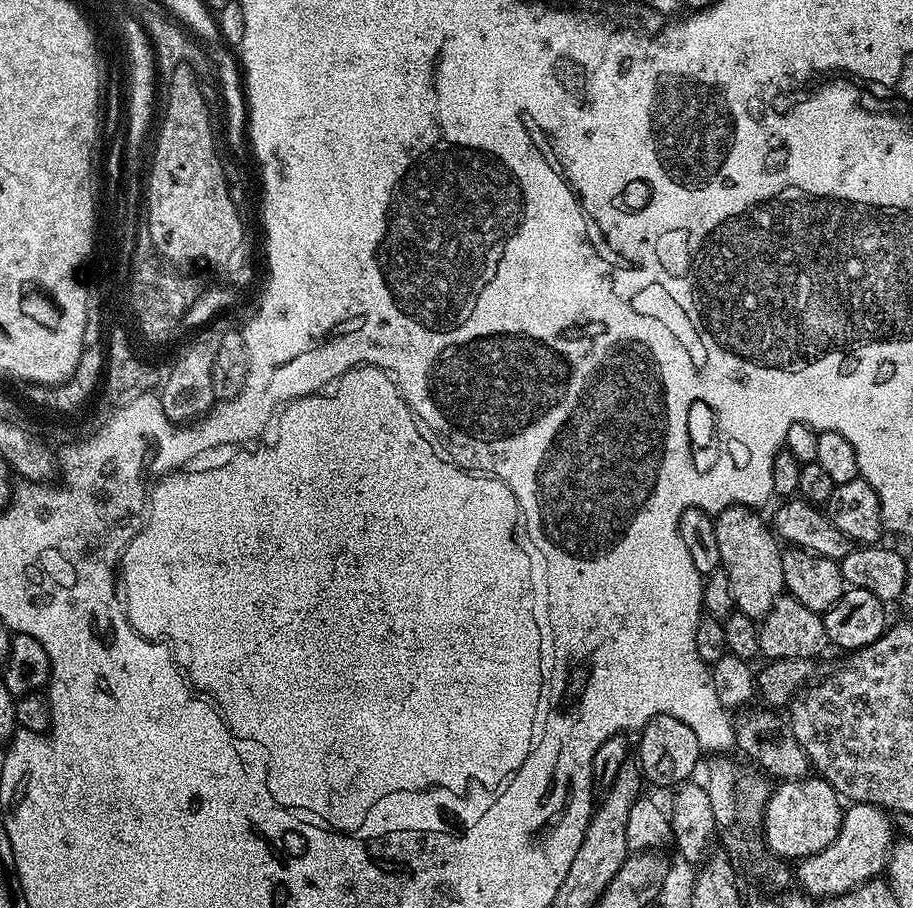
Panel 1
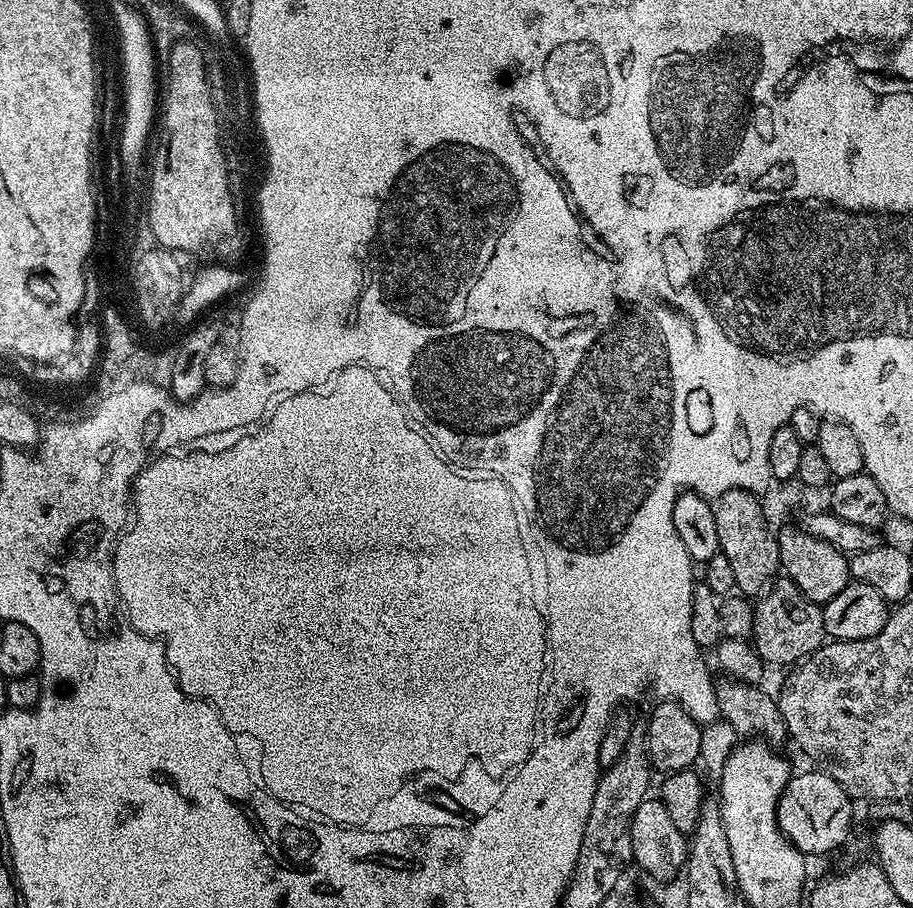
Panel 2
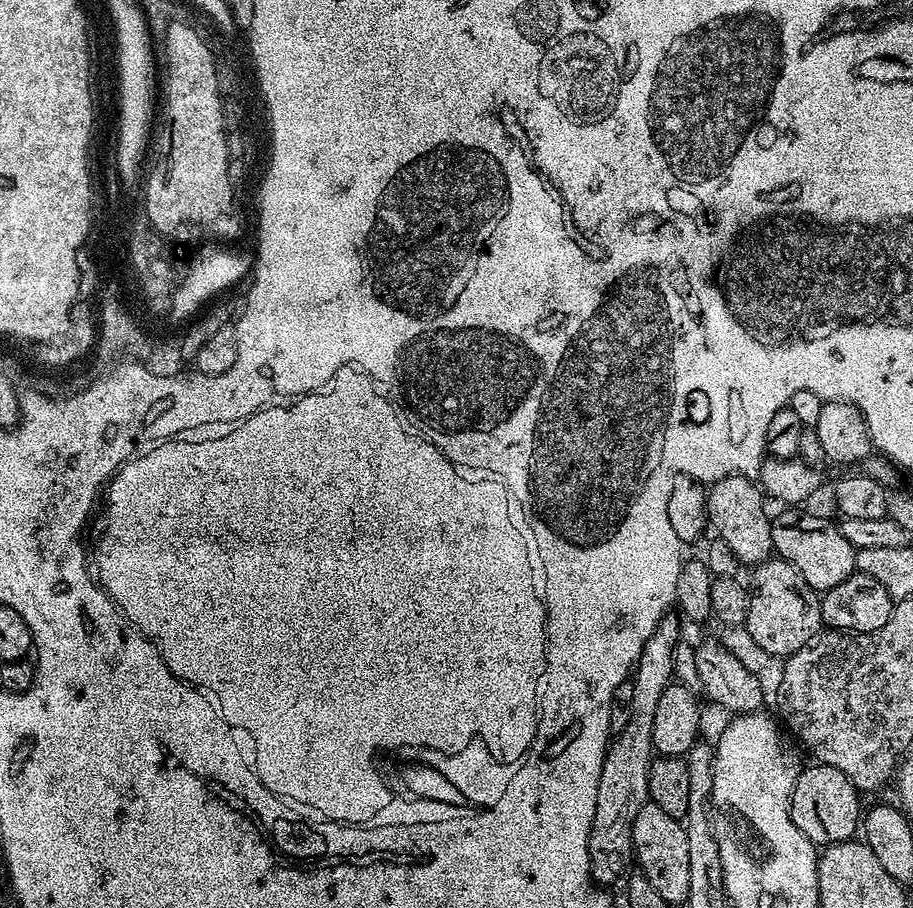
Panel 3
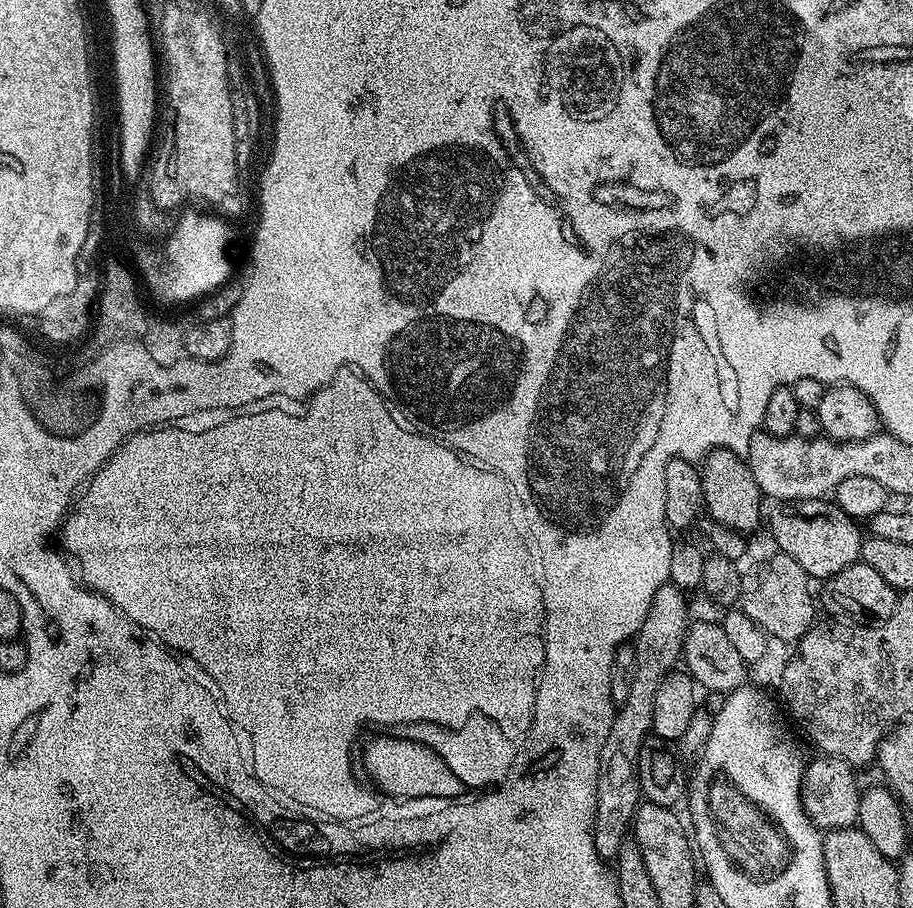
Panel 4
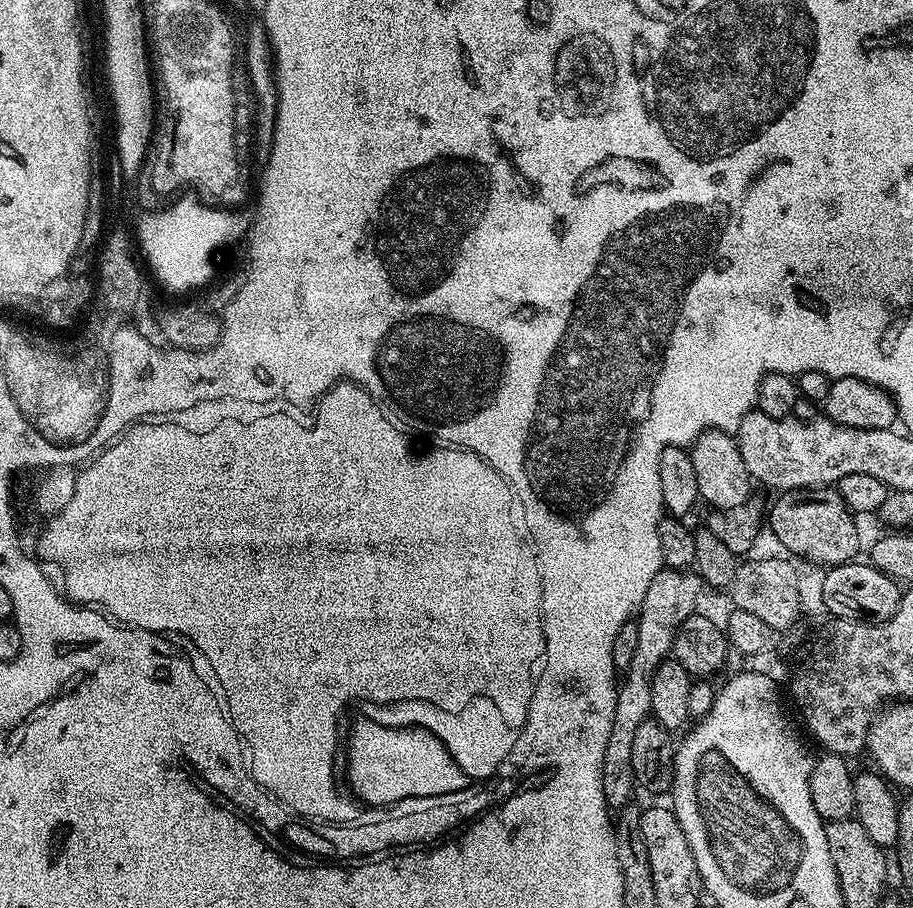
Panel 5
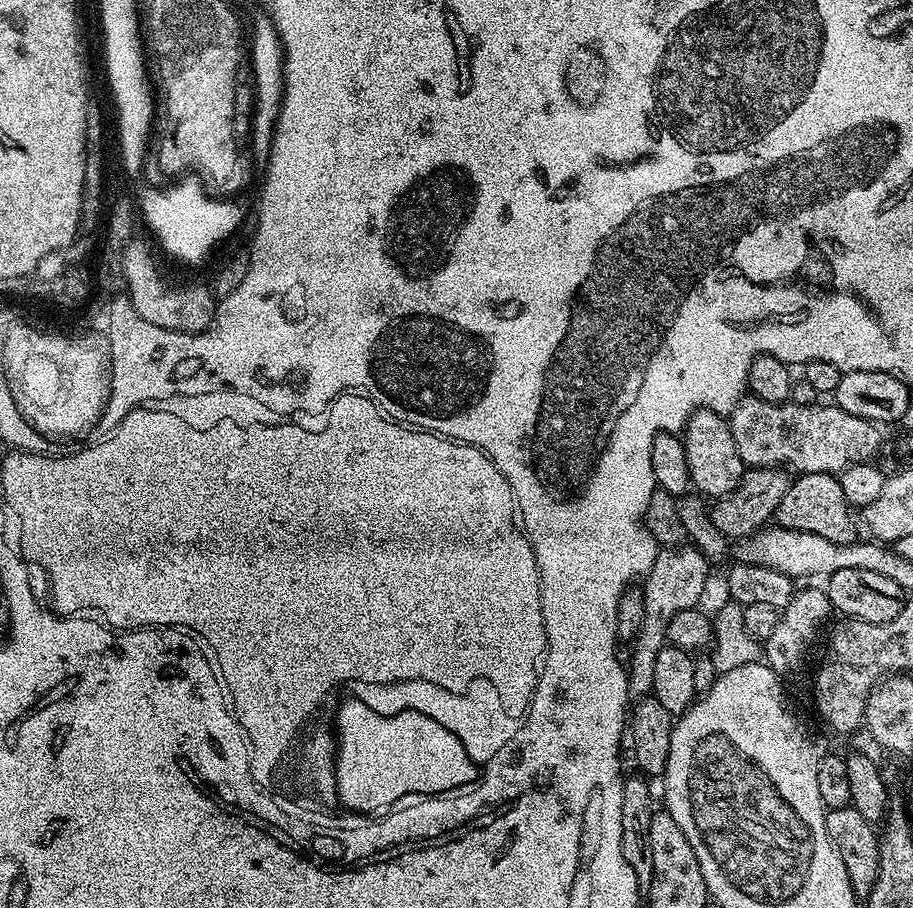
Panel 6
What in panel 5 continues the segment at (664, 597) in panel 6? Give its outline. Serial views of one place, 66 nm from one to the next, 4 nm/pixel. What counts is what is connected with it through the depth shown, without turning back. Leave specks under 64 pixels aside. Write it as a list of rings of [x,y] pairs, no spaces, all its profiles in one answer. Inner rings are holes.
[[[662,570],[646,590],[636,624],[638,626],[638,646],[632,665],[623,677],[616,694],[614,706],[614,726],[610,726],[610,742],[606,742],[604,755],[604,793],[608,798],[609,809],[620,810],[633,799],[632,786],[637,783],[632,772],[631,755],[633,753],[634,734],[644,720],[652,716],[650,688],[654,674],[665,660],[672,656],[672,647],[676,635],[686,618],[697,615],[700,604],[702,581],[692,570]]]

